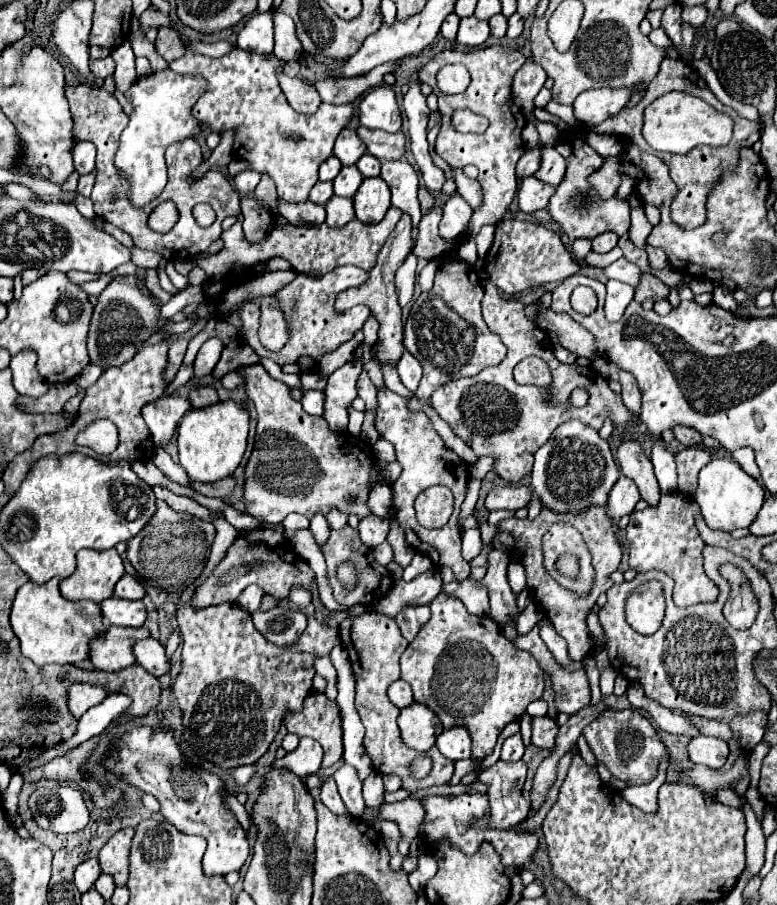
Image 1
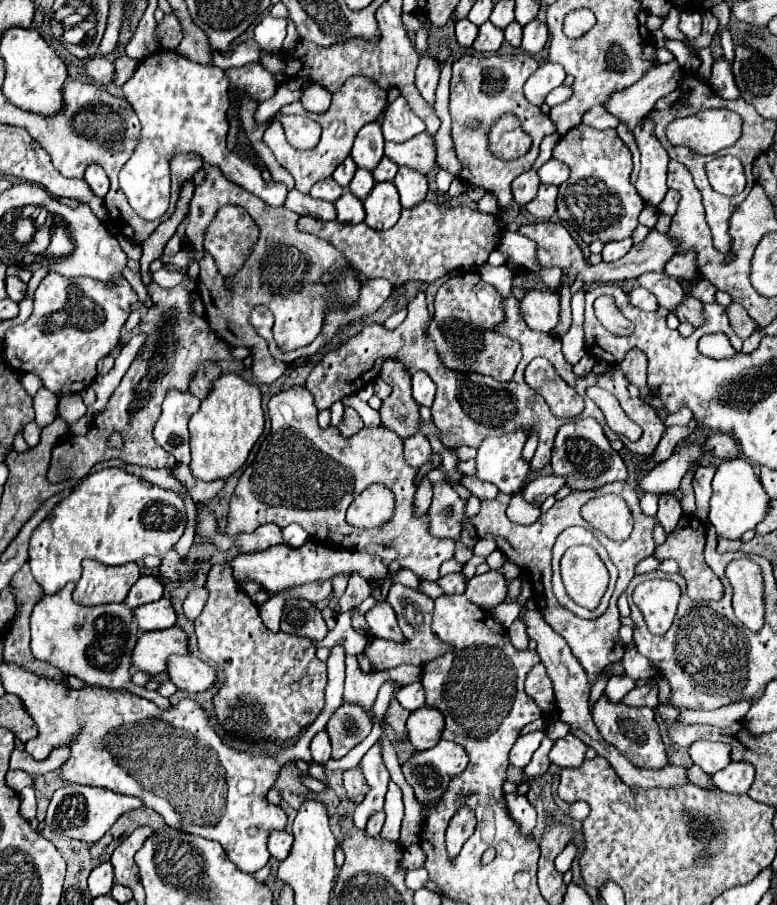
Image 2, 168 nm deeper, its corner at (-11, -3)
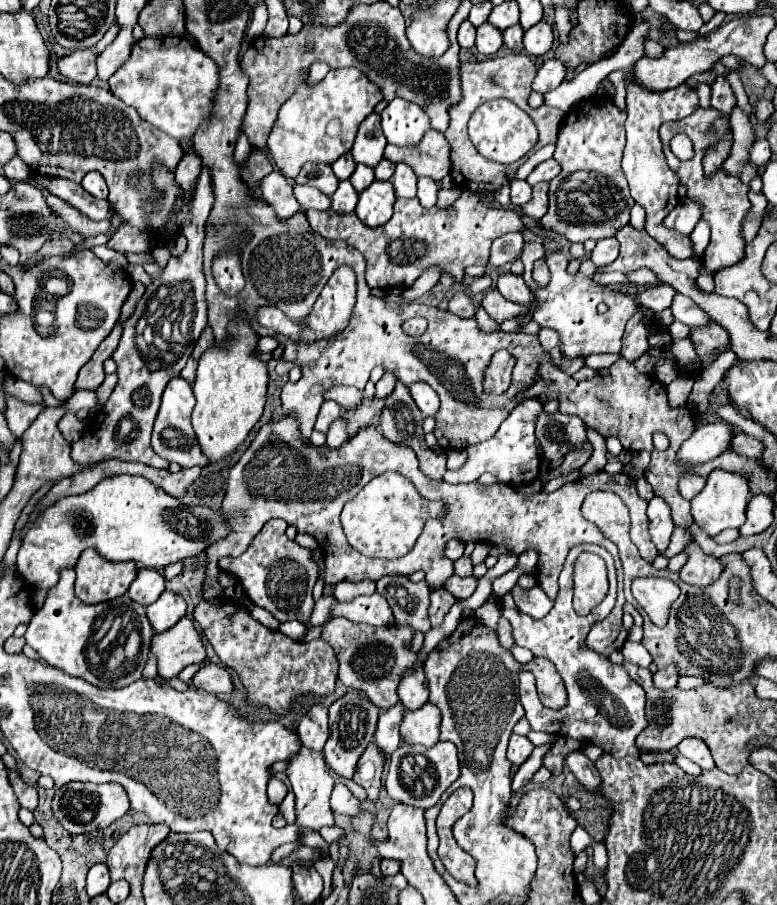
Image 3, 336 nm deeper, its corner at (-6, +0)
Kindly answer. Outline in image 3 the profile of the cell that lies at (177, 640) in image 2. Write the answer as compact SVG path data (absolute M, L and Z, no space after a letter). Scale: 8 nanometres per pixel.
M181 618L167 632L155 634L149 654L155 656L161 678L173 678L185 666L205 660L205 648L189 618Z

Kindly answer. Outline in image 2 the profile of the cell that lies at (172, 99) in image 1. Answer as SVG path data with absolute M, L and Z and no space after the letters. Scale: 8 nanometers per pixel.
M160 49L138 63L134 75L122 85L122 93L142 123L142 137L132 159L120 171L120 187L140 217L154 221L166 213L170 199L170 157L190 151L198 153L206 163L218 165L230 181L254 193L264 203L284 207L286 185L264 181L258 163L250 155L242 151L228 153L226 149L230 83L222 69L204 67L182 59L176 51Z

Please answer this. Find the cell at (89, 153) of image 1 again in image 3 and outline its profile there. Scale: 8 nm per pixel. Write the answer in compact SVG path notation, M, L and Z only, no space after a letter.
M87 172L83 182L81 182L81 186L89 194L93 194L95 198L107 198L109 190L107 190L107 184L105 184L105 180L103 180L103 176L99 172Z

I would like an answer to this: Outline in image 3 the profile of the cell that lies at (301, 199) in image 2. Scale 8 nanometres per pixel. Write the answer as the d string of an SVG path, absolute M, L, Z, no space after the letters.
M295 184L293 186L293 194L301 206L303 212L307 210L327 210L331 206L331 200L329 196L325 196L323 192L311 188L311 186L301 186L301 184Z

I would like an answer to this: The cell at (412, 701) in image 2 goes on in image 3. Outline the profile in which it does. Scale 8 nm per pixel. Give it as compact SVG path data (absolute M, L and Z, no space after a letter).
M417 670L415 674L403 678L397 688L397 696L399 696L399 702L403 704L405 710L415 710L415 708L423 706L429 698L427 680L423 676L423 670Z

